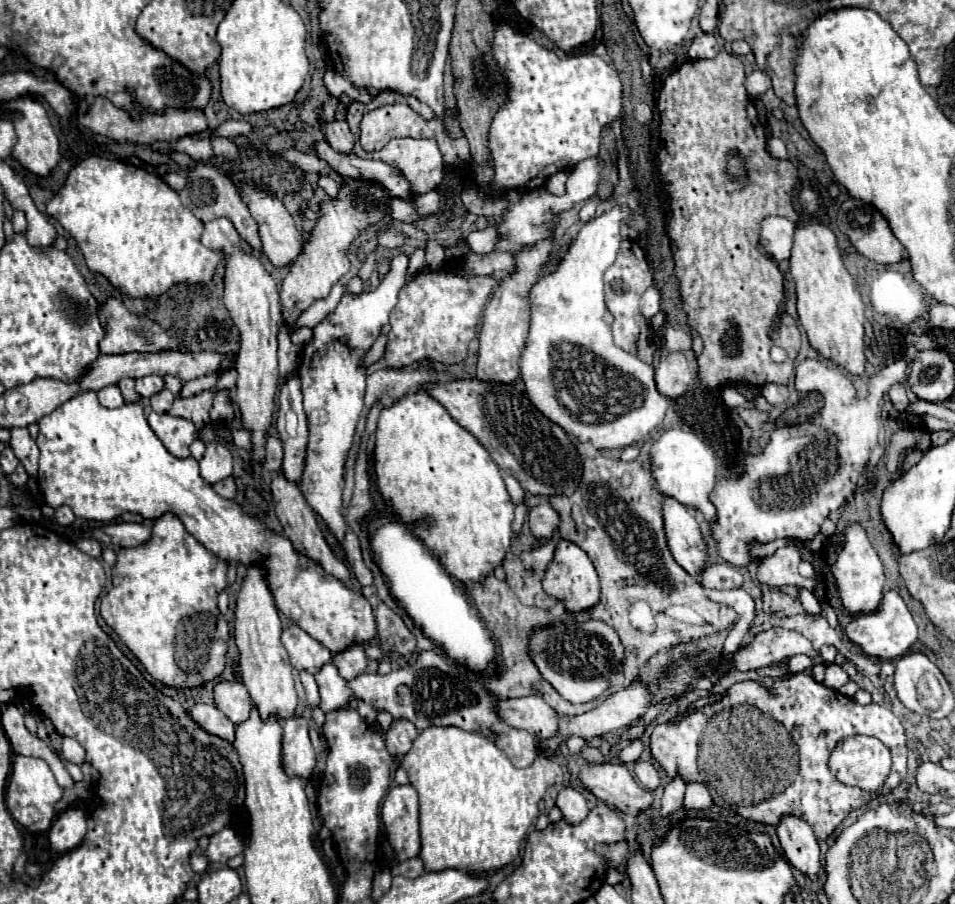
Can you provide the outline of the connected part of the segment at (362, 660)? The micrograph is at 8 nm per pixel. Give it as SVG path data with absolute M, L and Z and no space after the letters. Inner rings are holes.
M355 645L355 649L347 649L347 653L333 655L333 663L339 669L339 675L345 681L353 681L355 677L363 675L367 671L367 655L361 645Z

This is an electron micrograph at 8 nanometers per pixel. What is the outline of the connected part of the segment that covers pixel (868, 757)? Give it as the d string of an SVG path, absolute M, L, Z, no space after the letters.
M855 735L839 741L831 753L829 765L835 777L845 785L855 785L863 791L877 791L887 779L891 757L889 749L879 739Z

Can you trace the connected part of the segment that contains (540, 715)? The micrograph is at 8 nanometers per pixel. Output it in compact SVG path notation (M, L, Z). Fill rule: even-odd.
M537 695L497 701L497 711L507 725L533 731L541 741L555 737L559 731L559 713Z

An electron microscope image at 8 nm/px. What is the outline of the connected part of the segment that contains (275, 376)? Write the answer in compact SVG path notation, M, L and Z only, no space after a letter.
M227 217L213 219L205 223L205 231L201 235L201 243L213 251L219 251L225 255L225 307L233 317L235 327L241 333L241 349L237 353L235 369L239 373L237 377L237 393L235 403L241 409L241 419L247 431L253 433L253 461L263 459L263 441L267 435L267 429L271 425L273 417L273 397L277 391L279 381L279 369L277 369L277 333L283 321L281 303L279 303L279 291L273 281L273 277L267 273L267 269L261 265L261 261L247 253L241 247L241 237L233 223Z

